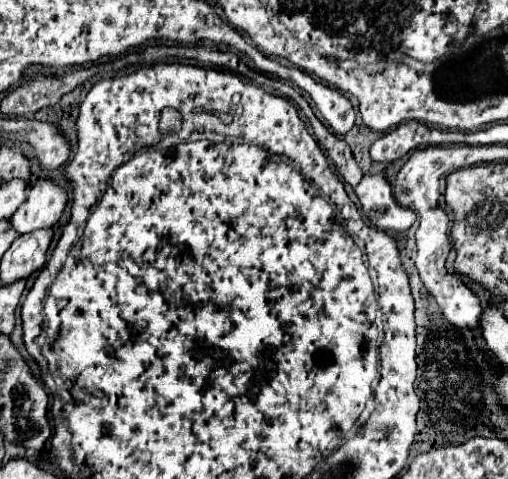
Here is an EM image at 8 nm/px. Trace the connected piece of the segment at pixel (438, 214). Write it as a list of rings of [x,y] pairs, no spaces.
[[[434,207],[434,209],[423,208],[416,214],[418,218],[418,231],[416,231],[416,245],[418,245],[418,257],[416,257],[416,269],[418,275],[426,287],[426,291],[436,299],[442,315],[450,325],[458,329],[476,329],[478,327],[478,317],[482,315],[482,305],[480,299],[456,277],[446,273],[446,257],[450,253],[450,219],[444,213],[444,209]]]

